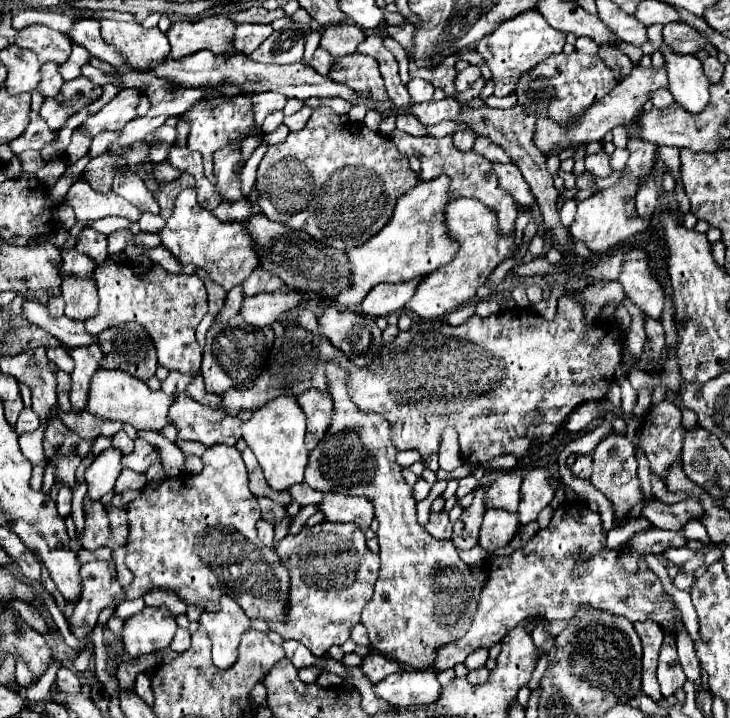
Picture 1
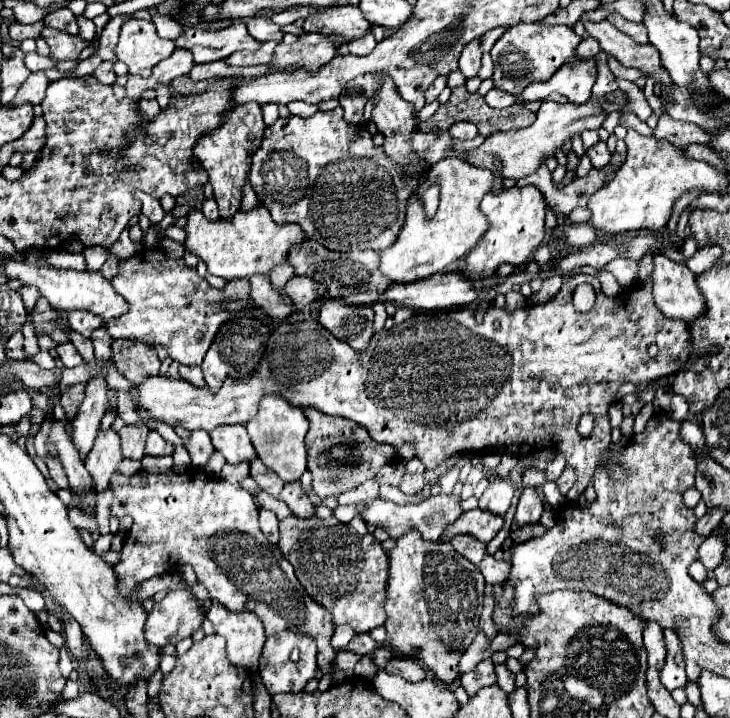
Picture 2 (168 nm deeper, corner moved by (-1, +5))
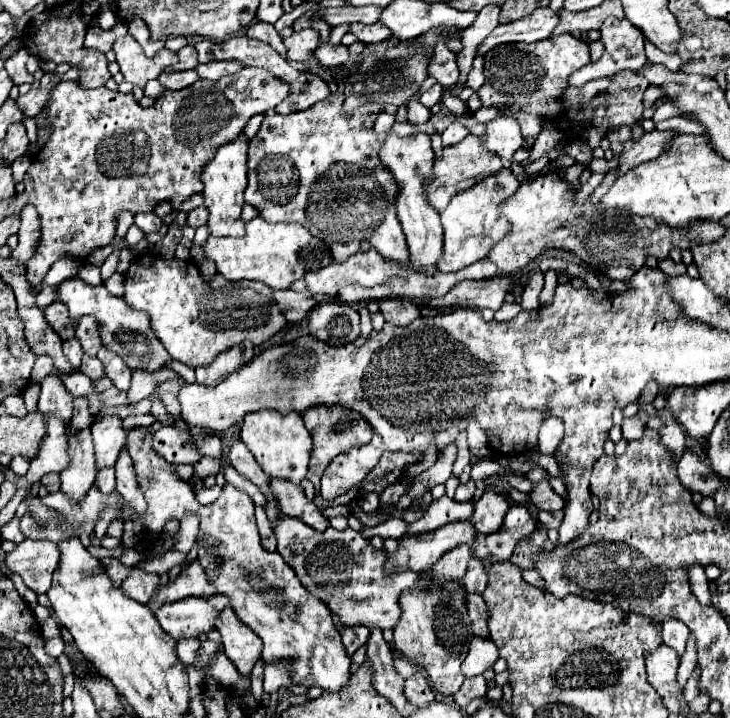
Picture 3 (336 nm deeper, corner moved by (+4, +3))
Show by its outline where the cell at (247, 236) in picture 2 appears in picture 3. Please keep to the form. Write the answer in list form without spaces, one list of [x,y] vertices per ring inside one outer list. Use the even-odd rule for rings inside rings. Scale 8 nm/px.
[[[257,216],[245,224],[245,230],[247,236],[243,238],[209,236],[209,240],[205,242],[205,256],[215,260],[217,272],[227,280],[259,280],[273,290],[287,290],[305,272],[321,270],[333,262],[329,246],[323,240],[311,236],[311,232],[299,224],[269,224],[267,220]]]

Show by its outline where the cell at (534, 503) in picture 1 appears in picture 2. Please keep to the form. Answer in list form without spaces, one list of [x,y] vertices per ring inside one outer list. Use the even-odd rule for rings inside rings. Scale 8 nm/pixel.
[[[524,488],[516,506],[516,516],[514,522],[518,526],[524,524],[534,524],[540,520],[540,514],[544,512],[544,500],[536,488]]]

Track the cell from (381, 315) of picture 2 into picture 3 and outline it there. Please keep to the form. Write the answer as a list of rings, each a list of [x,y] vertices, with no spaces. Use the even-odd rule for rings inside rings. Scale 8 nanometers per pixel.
[[[364,307],[359,310],[360,315],[360,336],[367,337],[372,332],[372,322],[371,322],[371,313],[370,311]]]

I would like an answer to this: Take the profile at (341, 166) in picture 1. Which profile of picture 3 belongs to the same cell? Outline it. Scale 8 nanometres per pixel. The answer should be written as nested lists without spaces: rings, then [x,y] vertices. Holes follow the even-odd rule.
[[[333,92],[327,100],[317,102],[309,110],[289,116],[265,116],[257,136],[249,142],[249,184],[245,202],[259,208],[259,214],[267,222],[297,222],[305,226],[315,238],[321,238],[331,246],[335,262],[343,262],[351,254],[369,248],[375,248],[395,262],[409,262],[403,230],[395,214],[395,180],[387,176],[387,170],[379,160],[379,148],[385,142],[385,134],[373,132],[373,122],[379,112],[383,112],[383,106],[365,104],[351,114],[345,114],[343,102],[345,94]]]

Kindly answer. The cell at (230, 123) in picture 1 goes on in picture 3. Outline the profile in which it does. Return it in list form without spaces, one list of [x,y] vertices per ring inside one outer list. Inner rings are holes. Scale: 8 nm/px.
[[[241,134],[235,142],[229,142],[221,146],[213,158],[213,162],[203,170],[201,182],[205,184],[203,188],[203,198],[205,198],[205,208],[209,210],[209,232],[211,236],[245,236],[245,228],[241,222],[241,208],[245,204],[243,200],[243,190],[247,186],[247,138]]]

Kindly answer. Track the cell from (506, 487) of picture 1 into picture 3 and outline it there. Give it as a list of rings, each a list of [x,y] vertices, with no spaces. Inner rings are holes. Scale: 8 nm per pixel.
[[[489,488],[475,502],[475,514],[471,518],[471,524],[479,534],[495,534],[499,532],[507,510],[509,510],[507,496],[503,492]]]

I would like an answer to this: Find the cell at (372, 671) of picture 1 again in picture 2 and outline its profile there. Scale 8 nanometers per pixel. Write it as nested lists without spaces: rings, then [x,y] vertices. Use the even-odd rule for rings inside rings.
[[[400,660],[400,674],[412,680],[422,680],[426,674],[420,666],[416,666],[412,660]]]

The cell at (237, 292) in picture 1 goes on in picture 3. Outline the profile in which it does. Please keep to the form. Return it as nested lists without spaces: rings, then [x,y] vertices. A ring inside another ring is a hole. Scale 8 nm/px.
[[[277,290],[275,294],[275,302],[281,306],[287,322],[301,322],[307,312],[321,302],[333,303],[337,300],[336,297],[330,297],[326,294],[312,294],[310,291],[293,292],[293,290]]]

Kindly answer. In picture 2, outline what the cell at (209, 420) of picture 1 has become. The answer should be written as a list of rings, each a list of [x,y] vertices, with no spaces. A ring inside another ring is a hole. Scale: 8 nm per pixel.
[[[244,424],[218,426],[218,428],[214,428],[210,438],[212,438],[214,448],[218,452],[222,452],[226,462],[230,462],[230,464],[236,464],[236,462],[242,462],[242,460],[250,462],[252,456],[256,456]]]

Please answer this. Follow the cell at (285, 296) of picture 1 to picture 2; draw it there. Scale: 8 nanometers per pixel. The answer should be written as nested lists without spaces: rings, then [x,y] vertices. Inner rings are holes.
[[[294,276],[282,288],[282,296],[286,296],[296,310],[302,310],[316,298],[324,296],[324,284],[316,284],[314,280],[308,280],[306,276]]]

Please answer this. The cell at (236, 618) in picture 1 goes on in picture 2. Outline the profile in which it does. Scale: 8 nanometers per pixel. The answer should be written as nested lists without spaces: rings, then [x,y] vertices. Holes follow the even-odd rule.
[[[212,602],[206,618],[214,624],[214,632],[226,640],[226,656],[230,664],[256,672],[266,642],[260,618],[250,610],[230,612],[218,602]]]

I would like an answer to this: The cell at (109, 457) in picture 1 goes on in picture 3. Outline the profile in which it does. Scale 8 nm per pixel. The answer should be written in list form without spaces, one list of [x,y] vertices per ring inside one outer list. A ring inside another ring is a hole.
[[[99,416],[93,422],[91,432],[93,432],[97,468],[113,466],[125,446],[125,438],[127,438],[121,418],[119,416]]]

